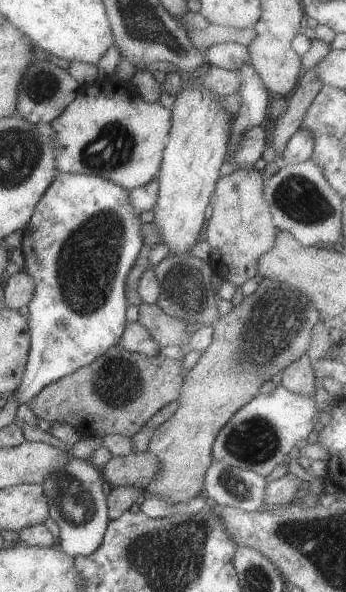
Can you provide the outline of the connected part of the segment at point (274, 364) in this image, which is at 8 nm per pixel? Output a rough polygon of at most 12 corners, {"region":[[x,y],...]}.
{"region":[[262,278],[214,335],[148,449],[145,495],[203,492],[220,428],[306,354],[312,301]]}

